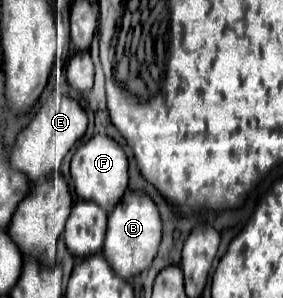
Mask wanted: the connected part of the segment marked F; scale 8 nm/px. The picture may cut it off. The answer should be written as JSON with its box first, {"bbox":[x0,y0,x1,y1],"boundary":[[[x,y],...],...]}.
{"bbox":[72,134,128,212],"boundary":[[[96,134],[88,142],[80,144],[76,154],[72,156],[72,182],[80,200],[96,202],[102,210],[112,212],[114,206],[122,200],[128,186],[128,160],[124,150],[108,136]]]}

